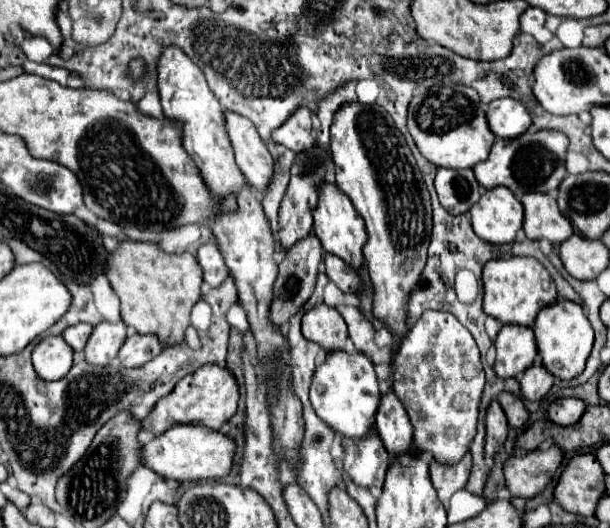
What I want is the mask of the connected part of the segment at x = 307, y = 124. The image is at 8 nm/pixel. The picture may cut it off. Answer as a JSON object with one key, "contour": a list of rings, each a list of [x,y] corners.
{"contour":[[[298,107],[298,111],[294,111],[294,115],[290,115],[290,119],[286,119],[286,123],[282,123],[282,127],[274,129],[272,139],[276,143],[292,149],[294,153],[300,153],[306,147],[312,147],[314,137],[312,137],[310,109]]]}

